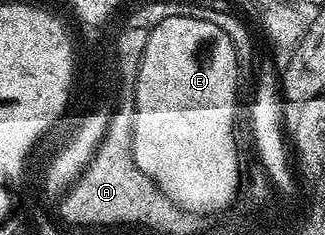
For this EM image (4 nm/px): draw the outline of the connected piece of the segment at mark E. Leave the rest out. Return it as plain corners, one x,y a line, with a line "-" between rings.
168,17
161,21
147,36
145,53
137,73
135,82
135,120
131,130
131,148
137,169
144,171
169,197
169,201
178,203
186,212
210,213
209,211
223,211
231,202
236,202
241,188
241,167
239,169
239,147
235,144
235,106
239,103
239,71
241,61
233,49
233,41
225,37
225,32
209,19
197,17

